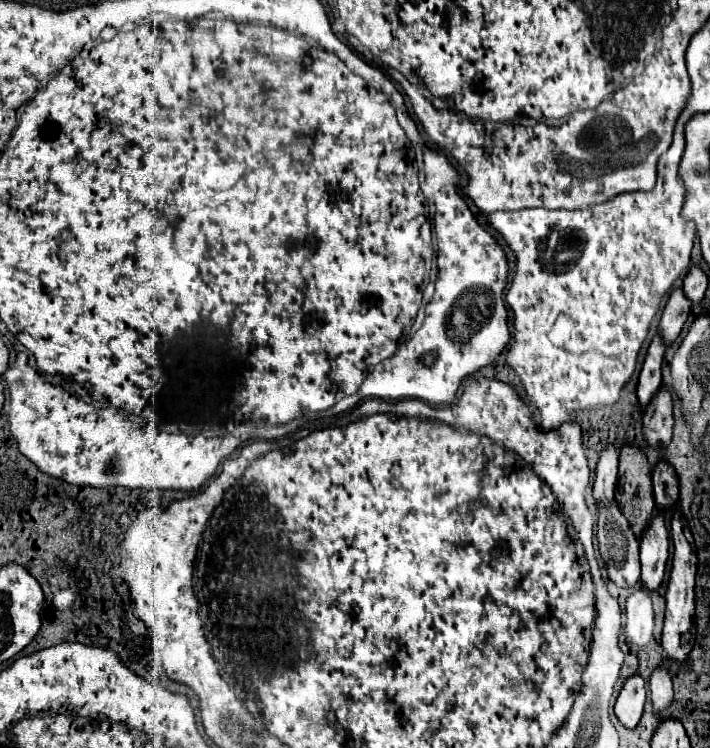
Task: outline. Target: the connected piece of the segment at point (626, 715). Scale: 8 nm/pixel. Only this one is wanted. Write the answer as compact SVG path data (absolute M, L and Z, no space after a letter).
M634 674L624 682L620 696L614 704L614 712L626 728L634 728L640 722L644 700L646 700L646 690L648 690L646 680L640 674Z

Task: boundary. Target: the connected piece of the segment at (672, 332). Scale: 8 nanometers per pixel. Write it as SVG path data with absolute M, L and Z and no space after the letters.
M682 288L672 290L660 320L660 334L662 338L666 338L666 346L670 346L678 338L688 314L690 314L690 300L684 296L684 290Z

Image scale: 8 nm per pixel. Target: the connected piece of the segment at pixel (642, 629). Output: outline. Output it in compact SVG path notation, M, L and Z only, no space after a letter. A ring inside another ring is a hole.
M638 588L626 600L626 640L632 640L638 646L648 646L652 628L654 612L650 594L644 588Z

